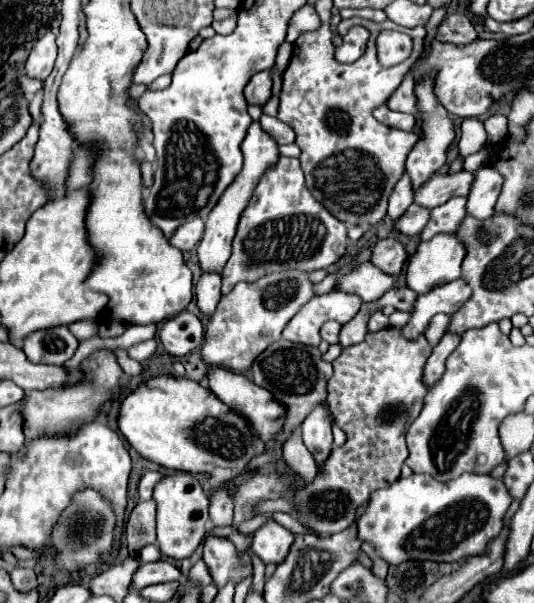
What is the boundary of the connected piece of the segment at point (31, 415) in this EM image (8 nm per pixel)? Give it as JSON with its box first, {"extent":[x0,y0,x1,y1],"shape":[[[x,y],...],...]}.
{"extent":[22,350,124,440],"shape":[[[112,350],[94,352],[92,356],[88,356],[82,362],[82,368],[88,368],[88,372],[92,372],[92,380],[88,380],[88,384],[76,384],[76,388],[60,388],[56,392],[32,390],[24,396],[24,402],[22,402],[22,428],[24,428],[26,440],[40,438],[40,436],[72,434],[80,424],[92,420],[98,414],[102,402],[108,400],[112,390],[124,378],[124,372],[118,366],[116,356],[114,356]]]}

